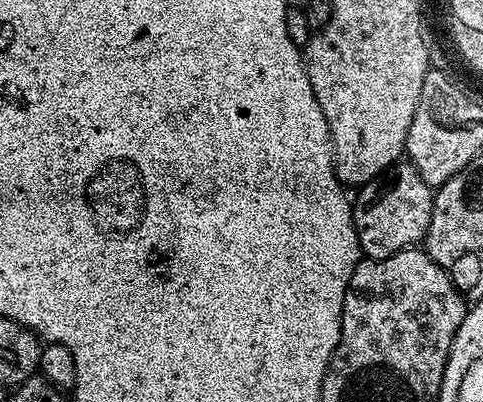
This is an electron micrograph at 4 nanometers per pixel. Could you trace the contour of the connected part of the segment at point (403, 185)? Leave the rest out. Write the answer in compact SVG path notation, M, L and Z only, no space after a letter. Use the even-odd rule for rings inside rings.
M406 168L403 174L387 172L377 181L366 183L352 202L354 227L359 251L366 258L387 258L396 252L414 248L425 239L434 207L434 190L418 171Z

